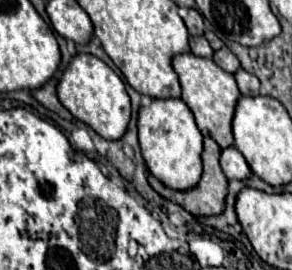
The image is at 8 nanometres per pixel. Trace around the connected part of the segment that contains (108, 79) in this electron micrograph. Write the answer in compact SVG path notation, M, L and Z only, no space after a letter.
M76 55L72 59L58 81L58 99L78 121L92 127L106 141L120 139L128 129L132 105L126 87L122 79L94 55Z

